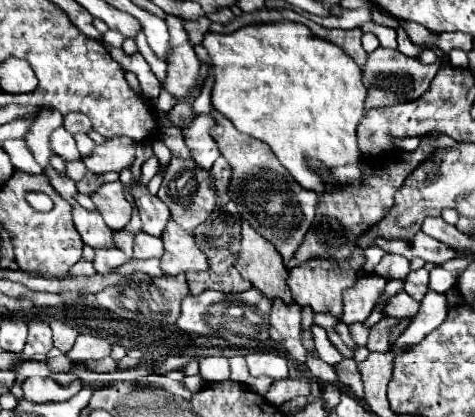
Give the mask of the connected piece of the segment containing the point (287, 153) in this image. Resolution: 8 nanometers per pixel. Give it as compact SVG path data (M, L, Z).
M272 22L272 24L256 24L256 26L246 26L240 28L232 34L214 34L208 32L204 36L204 48L210 54L210 60L214 64L214 88L212 88L212 106L214 110L222 112L240 132L250 134L252 138L258 138L262 142L266 142L272 152L276 154L276 158L280 160L280 164L292 174L292 178L300 184L306 186L308 190L314 190L316 194L324 192L332 192L336 188L346 188L348 182L354 180L362 180L362 154L358 148L358 124L366 114L364 108L364 100L366 100L366 86L362 82L362 70L358 68L358 64L354 60L350 60L350 56L346 52L342 52L342 48L338 48L336 44L316 38L312 36L312 32L304 26L304 24L296 24L296 22Z

